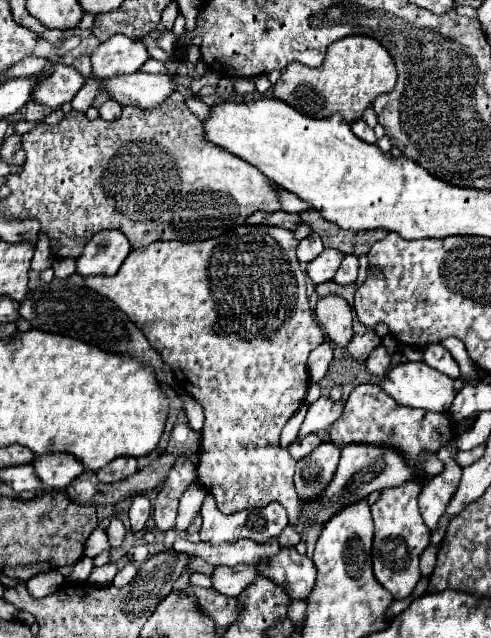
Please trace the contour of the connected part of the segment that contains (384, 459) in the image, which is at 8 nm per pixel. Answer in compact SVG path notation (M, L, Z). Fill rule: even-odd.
M365 444L343 446L337 472L335 472L333 480L329 482L329 490L321 492L321 496L317 496L317 500L301 500L301 520L295 526L295 530L301 536L299 546L305 552L303 532L305 532L307 526L313 526L313 524L323 526L337 512L341 512L341 508L347 508L349 504L365 500L375 490L385 490L385 488L395 488L397 484L405 484L405 480L409 480L413 476L413 472L425 472L427 476L439 476L443 472L443 468L445 468L443 462L435 454L425 456L421 466L411 468L411 466L405 464L405 460L399 452L393 452L393 448L379 448L379 446L365 446Z

